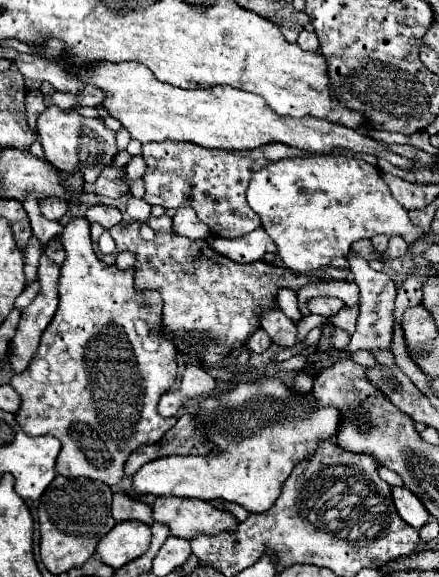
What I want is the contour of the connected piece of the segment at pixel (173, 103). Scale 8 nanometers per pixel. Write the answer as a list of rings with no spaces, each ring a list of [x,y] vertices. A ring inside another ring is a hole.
[[[97,63],[91,69],[67,69],[67,71],[71,71],[73,75],[79,75],[85,83],[91,83],[91,85],[103,89],[107,93],[107,99],[103,101],[103,105],[109,109],[109,115],[119,119],[121,125],[131,133],[131,137],[139,139],[141,143],[171,139],[171,141],[191,141],[205,149],[225,149],[225,151],[247,151],[247,149],[255,149],[255,147],[261,147],[267,143],[285,143],[285,145],[291,145],[291,147],[297,147],[297,149],[303,149],[309,153],[333,153],[335,149],[347,149],[353,153],[375,155],[375,157],[385,159],[401,169],[415,167],[415,161],[409,161],[407,157],[399,157],[399,155],[391,153],[385,143],[381,143],[373,137],[367,137],[365,133],[361,133],[357,129],[349,129],[345,125],[331,123],[327,119],[319,119],[313,115],[305,115],[301,119],[281,117],[275,111],[271,111],[261,97],[241,91],[241,89],[213,87],[213,89],[193,89],[191,91],[191,89],[173,87],[169,83],[159,81],[141,63]]]

